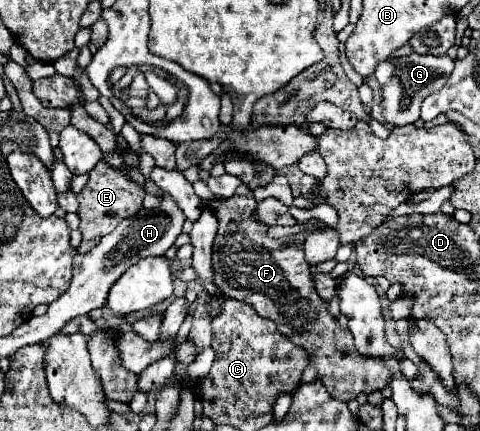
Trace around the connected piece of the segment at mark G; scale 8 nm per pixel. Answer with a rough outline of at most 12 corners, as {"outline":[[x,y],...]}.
{"outline":[[398,56],[380,90],[384,122],[420,118],[426,96],[452,74],[454,60]]}

